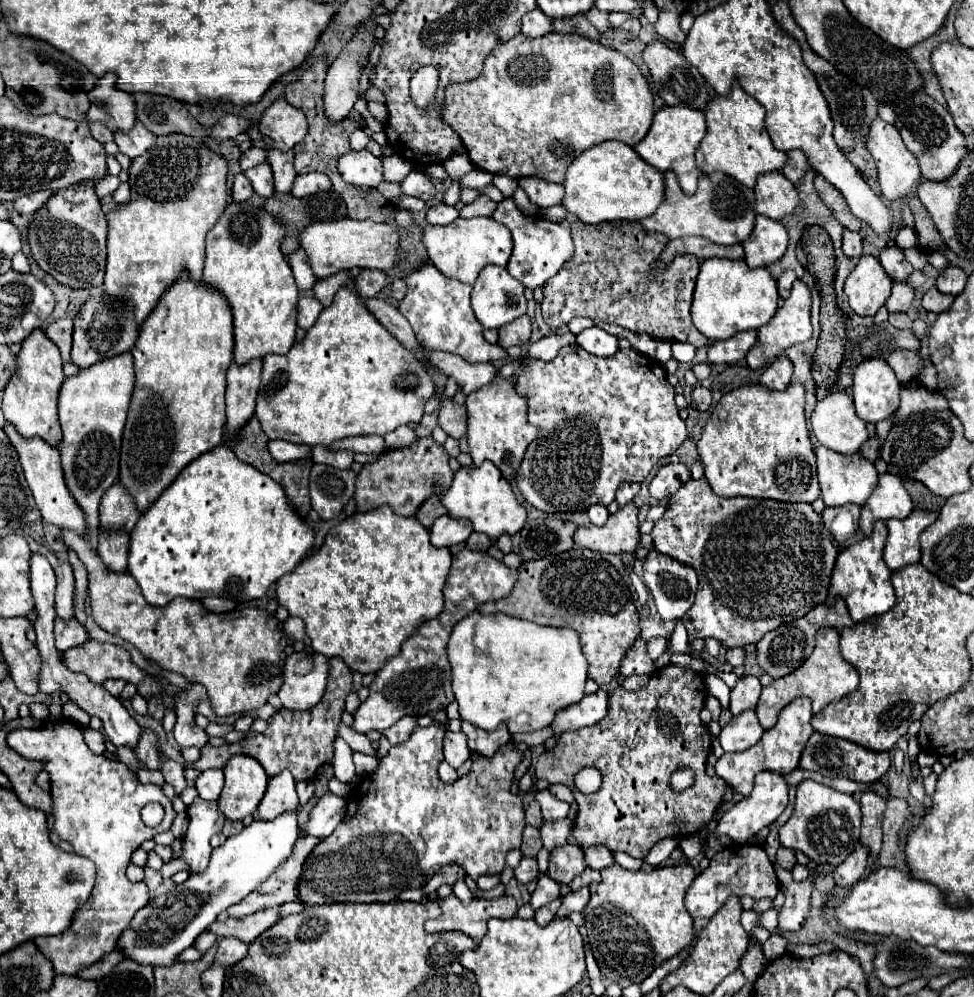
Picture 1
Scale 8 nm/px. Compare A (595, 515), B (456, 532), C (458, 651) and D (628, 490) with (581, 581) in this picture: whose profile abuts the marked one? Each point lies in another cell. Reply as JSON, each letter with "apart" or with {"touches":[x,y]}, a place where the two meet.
{"A":"apart","B":"apart","C":{"touches":[545,625]},"D":"apart"}

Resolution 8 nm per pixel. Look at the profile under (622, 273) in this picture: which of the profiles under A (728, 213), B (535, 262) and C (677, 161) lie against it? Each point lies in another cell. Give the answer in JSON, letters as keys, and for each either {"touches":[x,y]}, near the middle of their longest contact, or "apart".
{"A":{"touches":[653,231]},"B":{"touches":[569,259]},"C":"apart"}

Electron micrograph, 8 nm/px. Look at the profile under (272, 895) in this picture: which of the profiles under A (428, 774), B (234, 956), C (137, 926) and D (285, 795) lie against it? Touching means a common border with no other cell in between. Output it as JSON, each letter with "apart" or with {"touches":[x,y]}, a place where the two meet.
{"A":{"touches":[302,868]},"B":"apart","C":{"touches":[268,878]},"D":"apart"}

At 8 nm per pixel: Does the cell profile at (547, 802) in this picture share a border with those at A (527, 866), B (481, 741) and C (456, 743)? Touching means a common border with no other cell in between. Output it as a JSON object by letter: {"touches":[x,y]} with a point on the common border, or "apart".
{"A":"apart","B":"apart","C":"apart"}

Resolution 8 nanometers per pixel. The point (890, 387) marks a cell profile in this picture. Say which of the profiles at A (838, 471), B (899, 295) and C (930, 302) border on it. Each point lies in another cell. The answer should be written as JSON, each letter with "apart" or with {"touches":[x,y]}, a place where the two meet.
{"A":"apart","B":"apart","C":"apart"}

